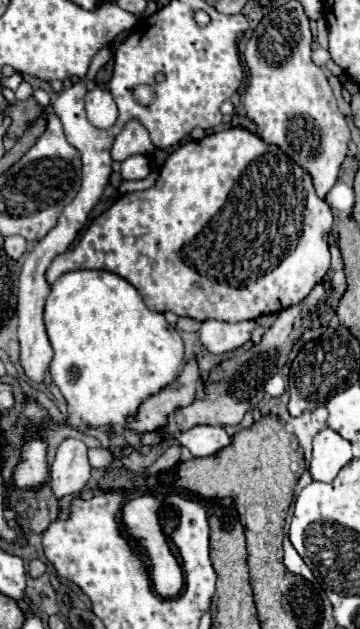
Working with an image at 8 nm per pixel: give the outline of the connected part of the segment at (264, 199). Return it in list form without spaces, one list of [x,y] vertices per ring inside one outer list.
[[[230,128],[204,140],[190,140],[174,150],[166,158],[156,186],[120,196],[104,214],[92,220],[76,248],[52,260],[46,282],[52,286],[58,276],[72,270],[106,270],[128,280],[154,312],[170,310],[176,316],[190,316],[200,322],[210,318],[224,322],[256,320],[262,314],[274,314],[302,302],[324,278],[330,266],[326,240],[330,228],[332,212],[326,200],[316,198],[312,178],[278,146],[266,144],[244,128]]]

